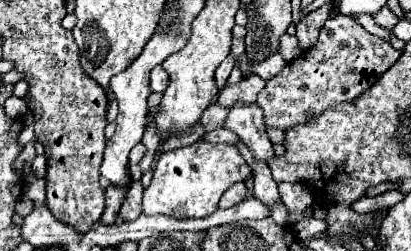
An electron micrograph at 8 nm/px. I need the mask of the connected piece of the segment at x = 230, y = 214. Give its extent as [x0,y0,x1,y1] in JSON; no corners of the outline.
[200,197,272,227]

